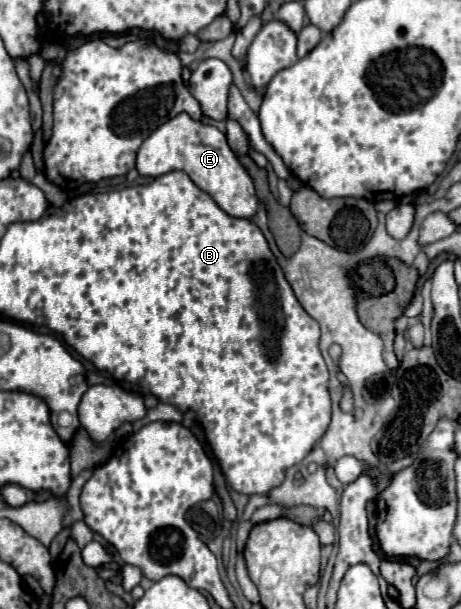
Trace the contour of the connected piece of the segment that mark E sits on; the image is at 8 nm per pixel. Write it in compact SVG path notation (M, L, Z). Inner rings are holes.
M181 112L175 118L161 124L139 148L137 170L141 176L161 176L173 170L189 174L189 178L207 192L229 216L251 218L257 212L257 196L247 170L237 160L235 152L227 144L227 136L211 124L193 120Z

